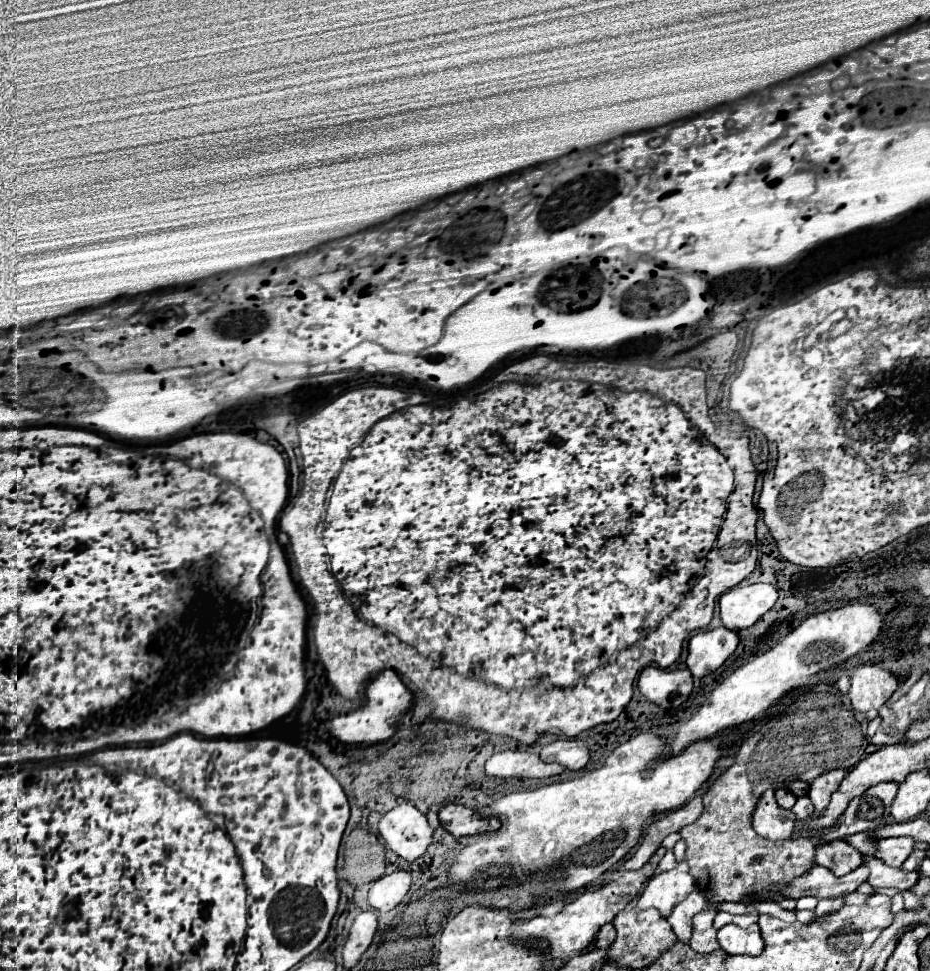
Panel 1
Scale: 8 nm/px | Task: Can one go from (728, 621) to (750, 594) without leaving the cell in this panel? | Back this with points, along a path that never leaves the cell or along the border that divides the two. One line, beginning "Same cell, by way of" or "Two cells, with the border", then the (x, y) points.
Same cell, by way of (743, 609)

